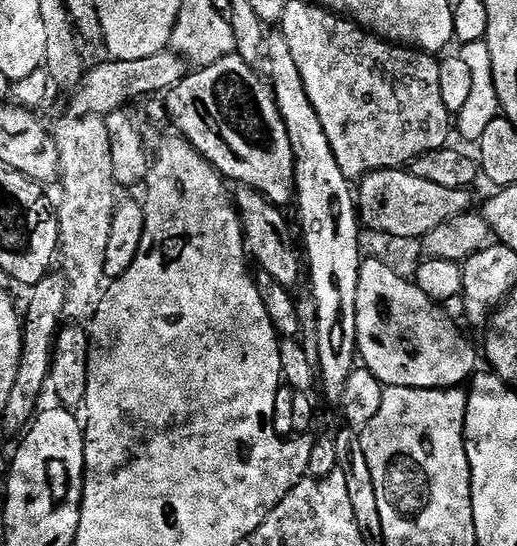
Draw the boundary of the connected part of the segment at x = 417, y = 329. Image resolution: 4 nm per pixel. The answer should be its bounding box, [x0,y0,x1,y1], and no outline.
[355,257,479,389]

